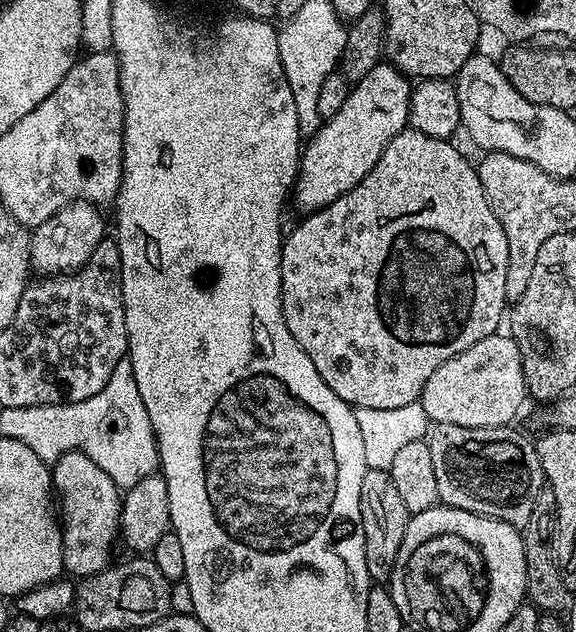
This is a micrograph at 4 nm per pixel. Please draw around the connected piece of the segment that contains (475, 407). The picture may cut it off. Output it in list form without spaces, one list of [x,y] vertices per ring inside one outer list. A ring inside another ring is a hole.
[[[497,332],[486,336],[486,340],[478,340],[470,348],[458,352],[446,364],[434,368],[434,376],[426,380],[424,391],[420,393],[420,407],[426,412],[429,423],[458,424],[462,428],[490,428],[515,423],[516,413],[526,399],[524,373],[520,359],[520,349],[515,340],[507,333]]]

